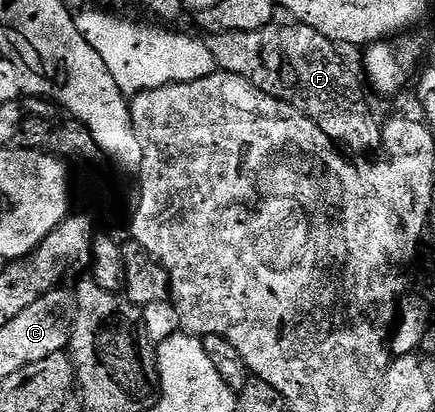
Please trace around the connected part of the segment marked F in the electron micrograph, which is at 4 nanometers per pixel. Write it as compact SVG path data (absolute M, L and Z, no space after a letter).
M272 24L257 32L210 35L206 44L209 52L213 52L216 67L224 74L236 74L249 80L249 84L261 88L261 92L297 108L297 112L309 116L309 120L344 151L359 154L355 156L371 156L374 150L375 153L382 151L381 118L375 115L367 99L364 79L360 75L359 79L339 55L340 47L308 26L279 25Z

